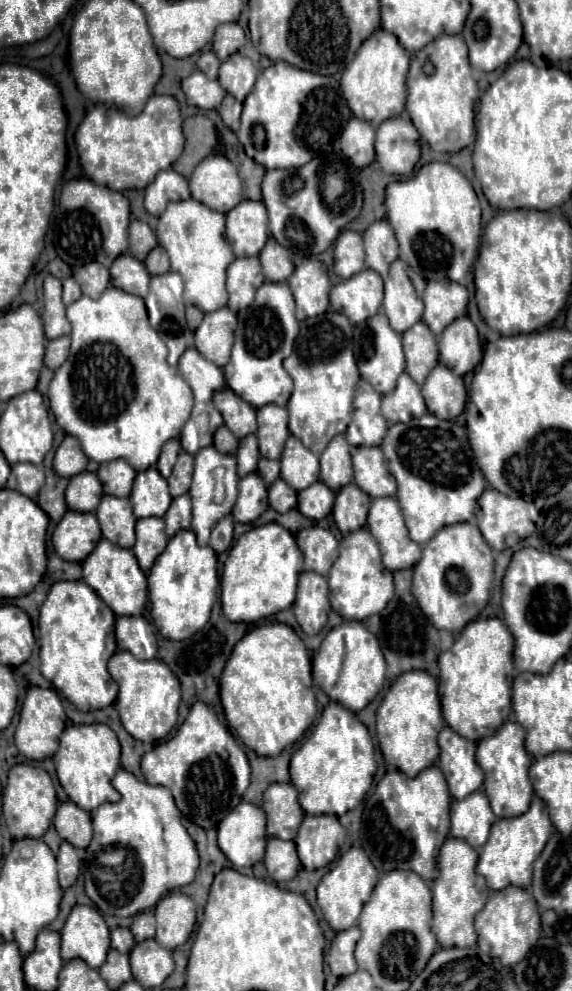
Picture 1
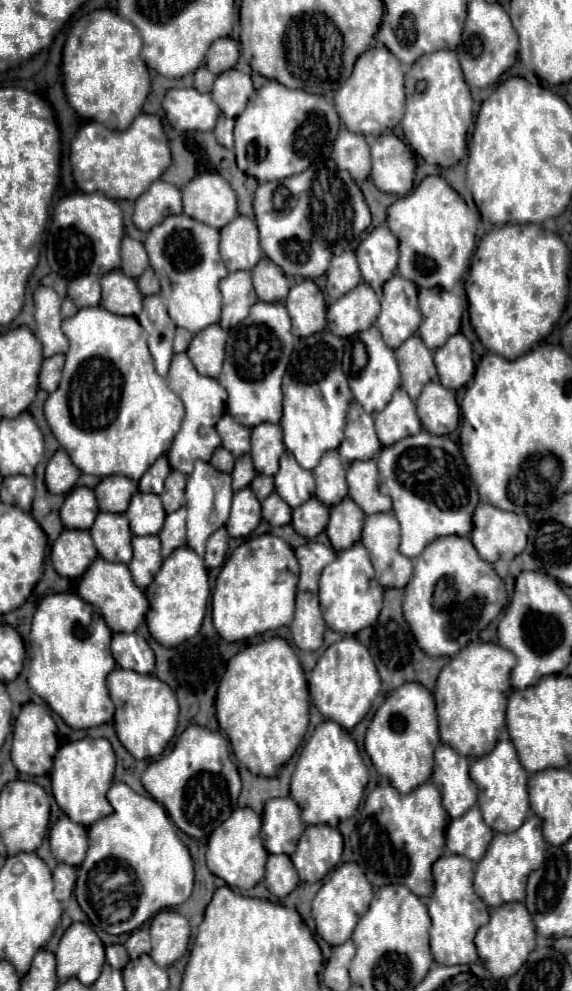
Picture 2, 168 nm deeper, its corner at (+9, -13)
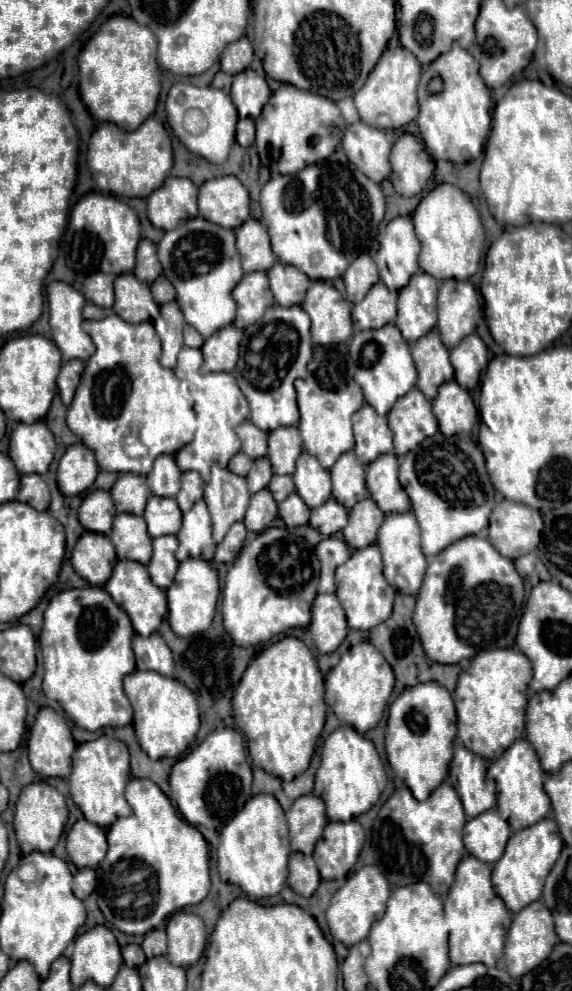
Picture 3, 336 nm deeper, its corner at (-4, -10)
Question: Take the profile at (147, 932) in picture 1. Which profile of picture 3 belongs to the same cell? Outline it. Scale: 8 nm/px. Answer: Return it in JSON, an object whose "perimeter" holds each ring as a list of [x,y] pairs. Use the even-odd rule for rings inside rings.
{"perimeter":[[[156,928],[156,930],[148,932],[144,942],[142,942],[142,950],[144,950],[146,958],[166,954],[166,932],[164,932],[164,928]]]}

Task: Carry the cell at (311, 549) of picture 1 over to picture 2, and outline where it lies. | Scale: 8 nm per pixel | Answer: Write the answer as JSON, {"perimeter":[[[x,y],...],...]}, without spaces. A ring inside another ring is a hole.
{"perimeter":[[[307,543],[295,549],[295,555],[301,565],[301,575],[299,575],[299,591],[311,591],[317,593],[319,585],[319,575],[321,571],[337,557],[337,553],[323,543]]]}

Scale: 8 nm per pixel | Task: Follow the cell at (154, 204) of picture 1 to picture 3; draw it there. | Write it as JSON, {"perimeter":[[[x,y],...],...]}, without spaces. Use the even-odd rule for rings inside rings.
{"perimeter":[[[168,176],[152,196],[148,196],[148,220],[162,230],[174,230],[182,220],[198,214],[198,188],[188,178]]]}

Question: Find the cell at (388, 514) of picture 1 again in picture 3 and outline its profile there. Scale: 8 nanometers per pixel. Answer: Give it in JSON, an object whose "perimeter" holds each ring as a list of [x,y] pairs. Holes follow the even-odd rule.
{"perimeter":[[[412,512],[388,514],[384,518],[384,524],[380,526],[376,544],[384,558],[384,578],[388,580],[388,584],[392,584],[392,588],[396,588],[398,592],[414,596],[420,590],[428,562],[420,550],[420,528],[418,528]]]}

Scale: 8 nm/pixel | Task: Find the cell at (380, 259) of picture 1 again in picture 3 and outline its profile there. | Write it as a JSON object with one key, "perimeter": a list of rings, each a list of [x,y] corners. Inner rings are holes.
{"perimeter":[[[394,218],[386,224],[384,232],[378,234],[378,252],[374,256],[374,262],[378,264],[380,278],[388,286],[390,292],[398,292],[400,288],[404,288],[410,276],[418,272],[418,262],[416,262],[418,254],[420,254],[420,242],[414,234],[410,218]]]}

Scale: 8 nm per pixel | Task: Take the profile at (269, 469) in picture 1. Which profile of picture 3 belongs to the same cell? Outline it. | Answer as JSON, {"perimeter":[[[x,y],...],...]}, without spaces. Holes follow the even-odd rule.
{"perimeter":[[[274,474],[272,480],[270,480],[270,484],[268,484],[268,490],[272,492],[272,496],[274,496],[276,502],[284,500],[288,494],[294,492],[292,476],[276,476],[276,474]]]}

